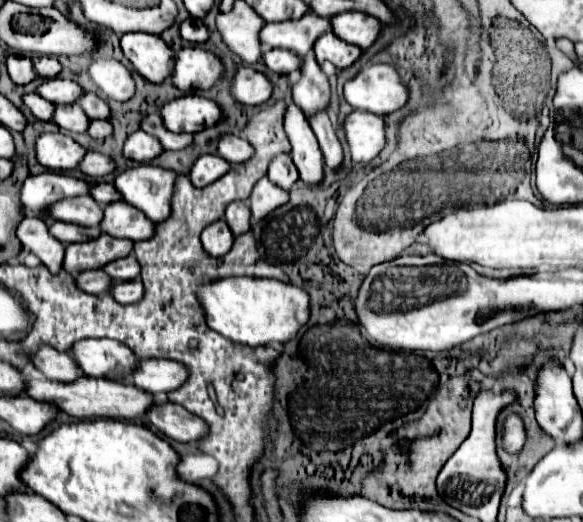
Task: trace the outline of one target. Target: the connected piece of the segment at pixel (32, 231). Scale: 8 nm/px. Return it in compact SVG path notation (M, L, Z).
M26 216L18 230L16 230L24 250L36 254L44 266L48 266L50 272L60 272L62 270L62 260L64 260L64 250L66 246L58 240L54 240L54 236L50 236L48 232L48 226L34 218L34 216Z

